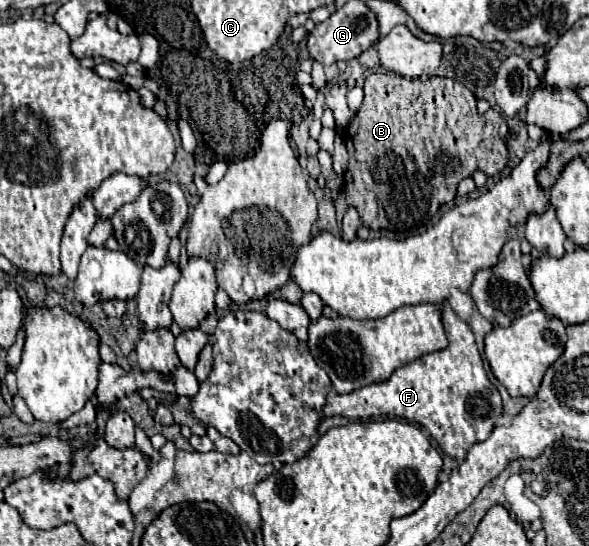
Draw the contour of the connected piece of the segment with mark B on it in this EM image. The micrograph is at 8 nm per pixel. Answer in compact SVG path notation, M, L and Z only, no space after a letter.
M372 73L366 77L364 81L364 101L362 107L358 109L356 117L352 119L350 127L348 127L348 141L352 141L354 153L350 153L350 165L344 173L344 197L346 203L350 207L356 207L360 213L360 221L370 227L370 229L388 229L388 231L404 231L404 233L418 233L422 229L426 229L434 215L438 213L438 209L442 205L452 205L454 197L456 197L456 187L464 177L470 177L474 171L482 171L490 177L498 175L508 161L508 149L506 149L506 135L508 135L508 125L502 113L488 109L486 113L478 113L476 111L476 97L472 95L472 91L468 87L464 87L462 83L456 83L454 79L448 77L426 77L426 79L406 79L402 75L390 75L390 73Z

